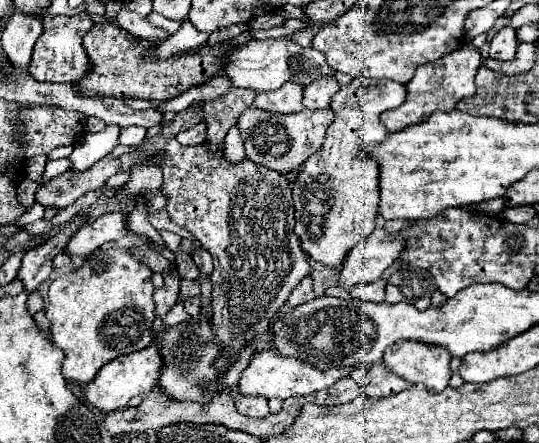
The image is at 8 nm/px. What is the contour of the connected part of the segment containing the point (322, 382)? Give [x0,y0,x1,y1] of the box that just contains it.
[239,349,355,399]

